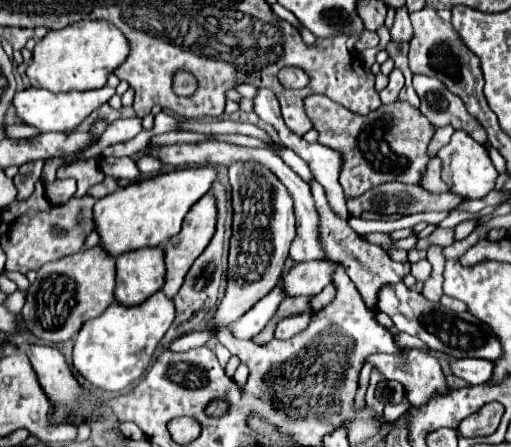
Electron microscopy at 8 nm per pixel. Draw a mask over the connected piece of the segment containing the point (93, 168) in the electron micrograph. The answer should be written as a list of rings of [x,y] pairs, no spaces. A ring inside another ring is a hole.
[[[92,158],[88,162],[76,162],[76,164],[70,164],[70,166],[62,166],[58,170],[58,178],[76,178],[78,182],[78,192],[76,196],[84,196],[88,192],[88,188],[92,188],[94,184],[100,184],[104,180],[104,174],[102,170],[98,168],[98,158]]]

